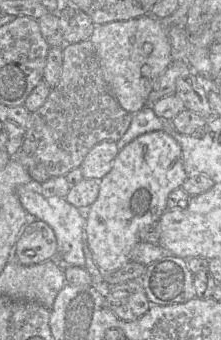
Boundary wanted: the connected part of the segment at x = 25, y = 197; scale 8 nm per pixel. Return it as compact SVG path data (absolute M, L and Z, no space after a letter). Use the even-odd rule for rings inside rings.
M35 180L21 185L17 189L19 200L31 219L46 222L54 231L57 240L56 260L64 271L67 267L85 267L83 252L83 233L86 231L87 218L83 218L77 207L73 206L63 197L53 196L46 198L41 194L41 184Z

